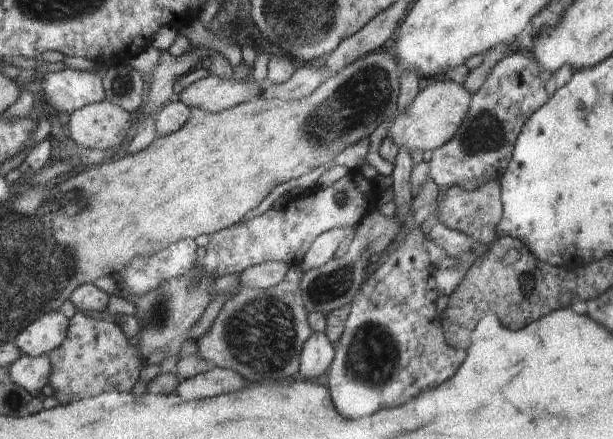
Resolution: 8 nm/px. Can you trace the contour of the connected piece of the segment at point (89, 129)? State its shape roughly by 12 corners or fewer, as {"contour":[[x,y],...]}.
{"contour":[[104,99],[71,114],[71,137],[114,150],[129,111]]}

